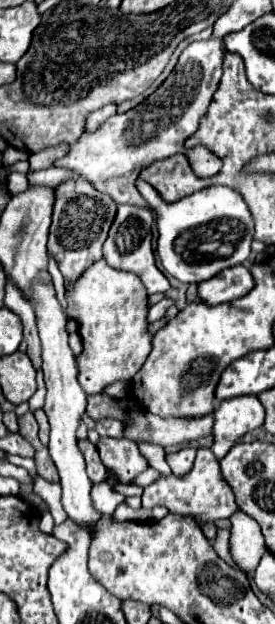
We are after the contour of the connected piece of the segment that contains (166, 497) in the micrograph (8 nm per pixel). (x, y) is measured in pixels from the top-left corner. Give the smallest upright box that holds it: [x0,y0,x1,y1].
[142,449,238,523]

